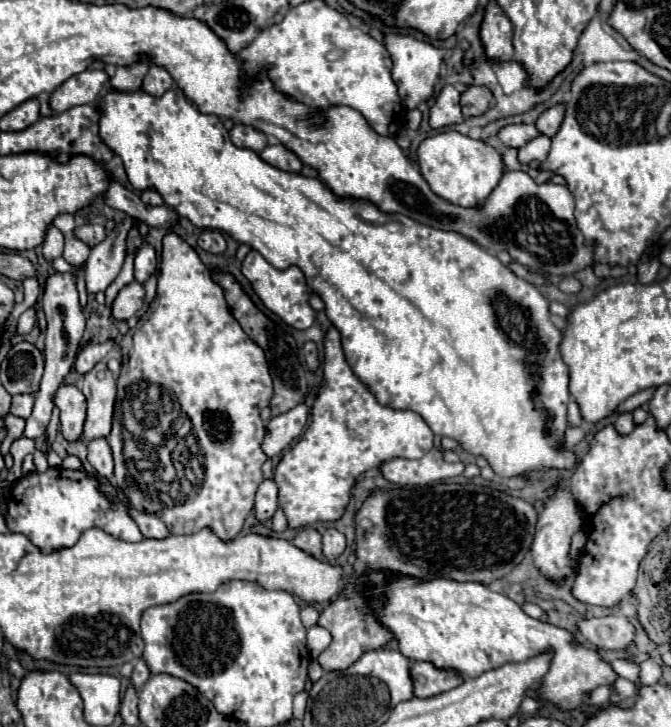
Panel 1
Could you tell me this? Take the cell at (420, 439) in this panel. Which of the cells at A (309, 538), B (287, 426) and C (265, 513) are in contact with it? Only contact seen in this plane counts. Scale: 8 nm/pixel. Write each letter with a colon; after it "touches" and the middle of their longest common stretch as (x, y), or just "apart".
A: touches (305, 526)
B: touches (300, 435)
C: touches (278, 491)

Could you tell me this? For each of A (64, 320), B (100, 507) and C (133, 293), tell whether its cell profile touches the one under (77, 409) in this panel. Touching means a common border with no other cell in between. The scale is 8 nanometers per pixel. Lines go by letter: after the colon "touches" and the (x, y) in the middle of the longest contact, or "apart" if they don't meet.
A: touches (54, 393)
B: apart
C: apart

